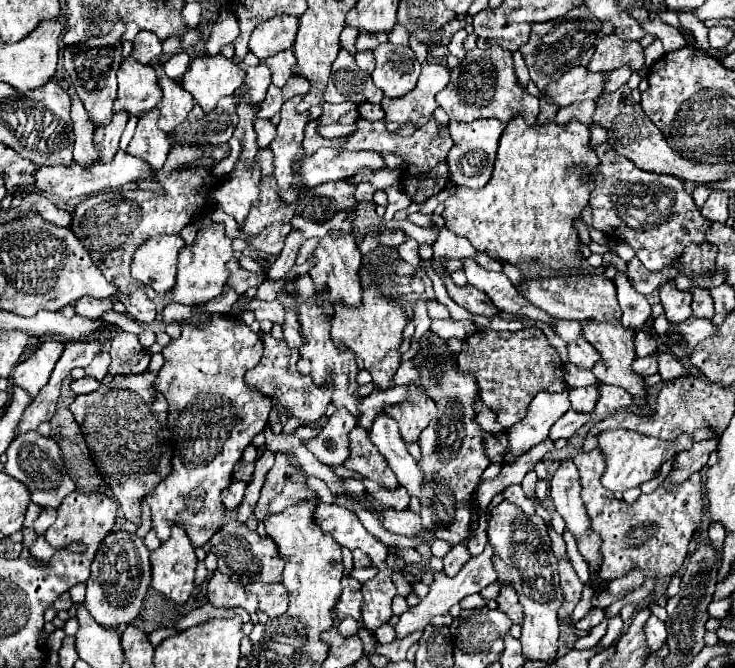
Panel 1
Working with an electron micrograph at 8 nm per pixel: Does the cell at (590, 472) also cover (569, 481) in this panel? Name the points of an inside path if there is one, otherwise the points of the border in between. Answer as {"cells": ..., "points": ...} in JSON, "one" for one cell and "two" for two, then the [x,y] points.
{"cells":"two","points":[[573,460],[580,474],[580,497],[589,515],[592,531],[600,536],[600,551],[602,554]]}

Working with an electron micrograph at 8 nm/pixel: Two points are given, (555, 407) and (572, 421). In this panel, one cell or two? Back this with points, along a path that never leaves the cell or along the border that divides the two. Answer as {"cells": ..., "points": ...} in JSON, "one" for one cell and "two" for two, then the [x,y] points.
{"cells":"two","points":[[549,437],[553,424],[561,416],[564,416],[565,412],[571,409]]}

